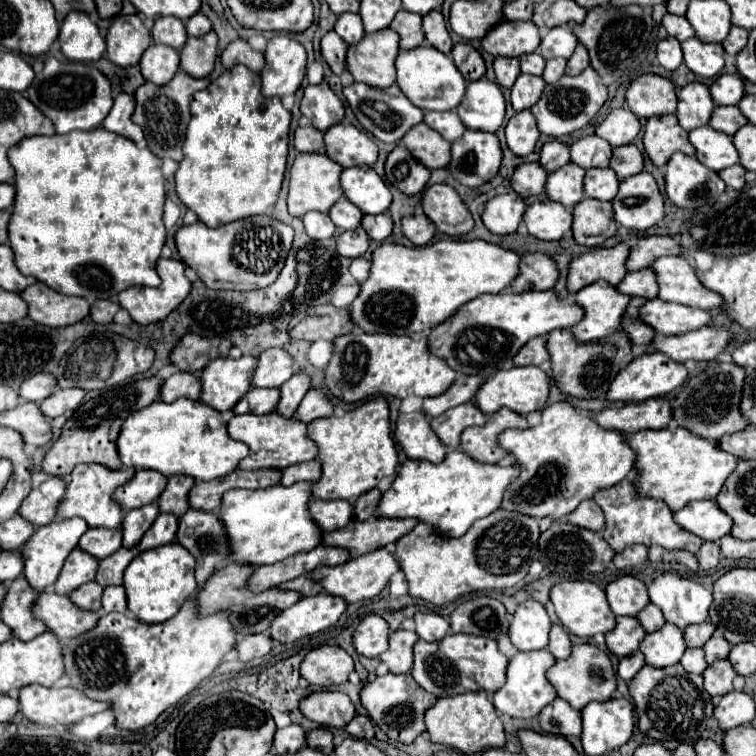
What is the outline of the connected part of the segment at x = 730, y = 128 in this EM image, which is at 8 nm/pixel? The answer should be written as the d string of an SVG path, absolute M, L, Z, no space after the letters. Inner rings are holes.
M715 107L709 125L717 131L725 131L727 135L735 135L747 123L745 115L739 107Z

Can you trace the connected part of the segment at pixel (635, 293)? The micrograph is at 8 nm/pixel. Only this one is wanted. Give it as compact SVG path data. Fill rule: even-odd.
M641 269L641 271L635 271L635 273L627 273L625 279L617 285L617 289L623 295L629 295L629 297L655 299L657 297L655 273L651 269Z

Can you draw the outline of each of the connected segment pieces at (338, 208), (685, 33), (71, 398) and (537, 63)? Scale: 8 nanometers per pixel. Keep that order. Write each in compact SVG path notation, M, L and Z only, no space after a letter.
M341 197L335 207L331 207L329 211L329 217L333 219L333 223L339 227L339 229L355 229L359 227L361 219L363 219L363 213L359 207L355 207L349 199Z
M667 13L667 15L663 17L663 27L667 29L667 33L669 33L671 37L679 39L681 43L687 41L687 39L691 39L691 37L695 37L695 31L693 31L693 27L689 25L689 21L687 21L685 17L675 17L675 15Z
M59 389L41 403L41 411L43 415L47 415L47 419L55 419L67 411L77 409L83 395L85 395L83 389Z
M529 53L521 57L521 73L543 75L543 69L545 69L545 59L539 53Z

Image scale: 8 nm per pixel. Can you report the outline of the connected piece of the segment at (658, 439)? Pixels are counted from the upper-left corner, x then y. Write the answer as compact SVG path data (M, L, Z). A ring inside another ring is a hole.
M677 427L675 431L671 431L671 429L639 431L637 435L627 439L627 445L637 455L635 457L635 491L637 491L637 495L641 499L651 497L651 499L663 501L663 503L669 505L669 509L673 513L679 511L681 507L685 507L689 501L713 499L721 491L727 475L731 475L731 471L737 467L737 461L731 455L727 455L723 449L719 449L717 443L699 439L697 435L691 435L691 431L687 431L683 427Z

